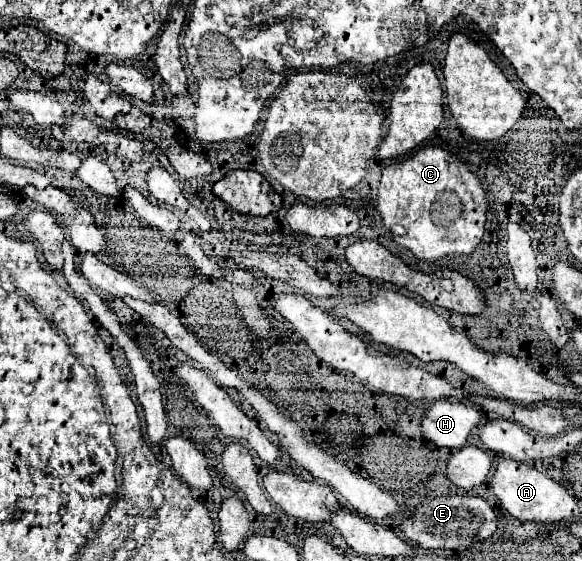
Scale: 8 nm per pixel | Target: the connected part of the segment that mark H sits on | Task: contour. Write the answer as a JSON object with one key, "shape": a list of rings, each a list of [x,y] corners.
{"shape":[[[434,401],[426,413],[422,415],[422,435],[432,441],[436,447],[448,447],[448,449],[460,449],[468,435],[482,423],[482,413],[466,403],[454,403],[454,401]]]}

